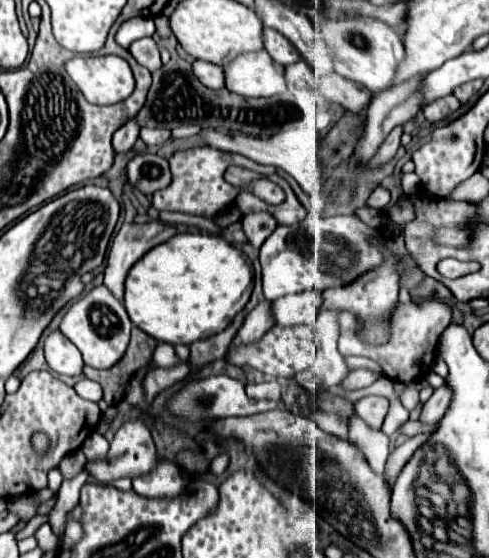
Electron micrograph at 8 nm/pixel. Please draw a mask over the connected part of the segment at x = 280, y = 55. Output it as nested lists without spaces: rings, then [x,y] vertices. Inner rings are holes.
[[[264,28],[262,32],[264,36],[264,50],[270,54],[270,58],[274,58],[274,62],[282,64],[282,66],[288,66],[288,64],[294,64],[300,60],[300,54],[296,52],[296,48],[286,42],[286,38],[270,28]]]

